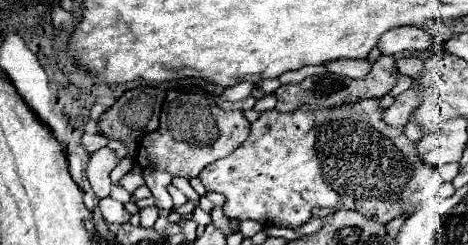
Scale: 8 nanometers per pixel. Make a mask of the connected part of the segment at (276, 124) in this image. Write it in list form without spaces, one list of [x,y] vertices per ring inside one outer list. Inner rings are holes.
[[[364,98],[354,104],[338,108],[312,108],[300,106],[294,112],[266,110],[250,126],[250,136],[230,156],[208,164],[200,172],[200,180],[206,190],[220,192],[226,196],[224,214],[238,220],[258,220],[264,226],[298,228],[312,218],[314,208],[336,208],[336,210],[358,210],[368,218],[380,218],[390,222],[392,218],[416,212],[416,196],[424,196],[418,186],[424,178],[434,176],[436,168],[420,162],[416,144],[406,138],[402,128],[388,126],[382,120],[384,108],[374,98]]]

